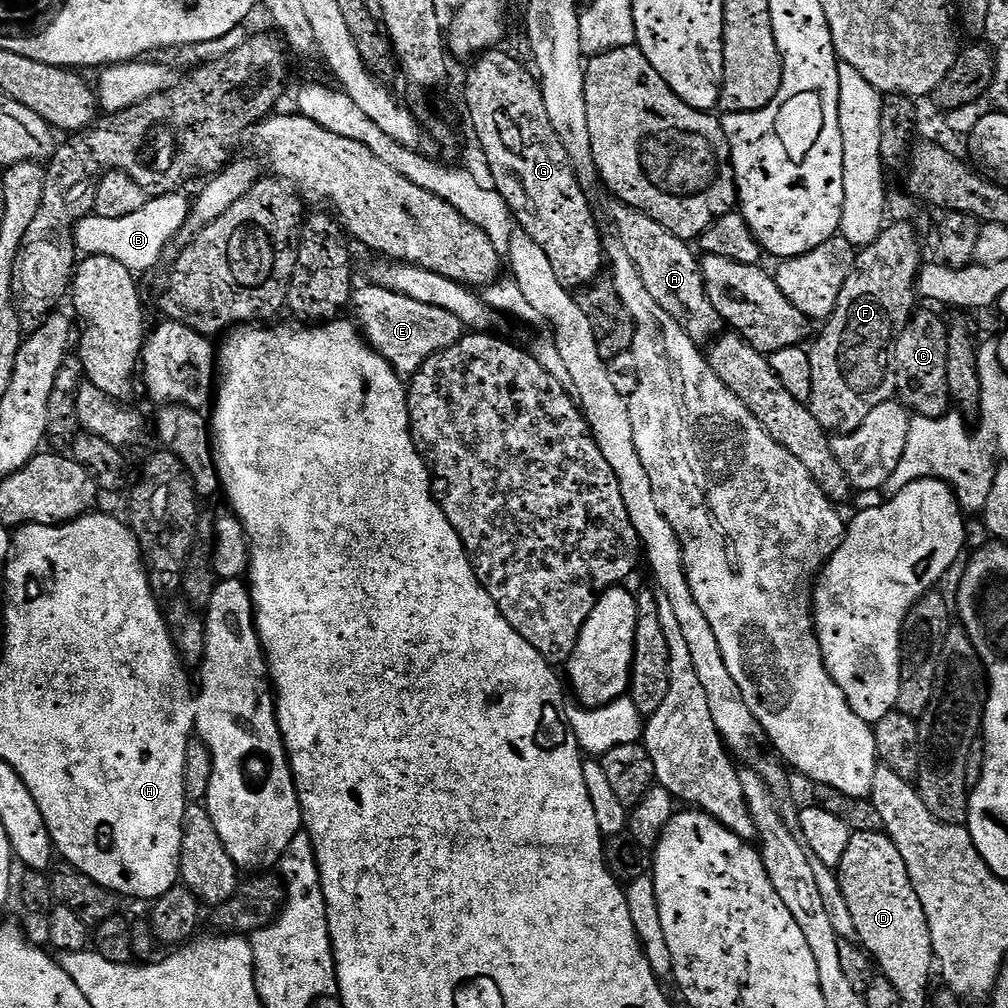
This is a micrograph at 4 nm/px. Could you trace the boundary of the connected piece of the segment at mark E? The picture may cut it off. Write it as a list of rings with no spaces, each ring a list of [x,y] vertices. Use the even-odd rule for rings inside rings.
[[[367,287],[355,289],[351,302],[351,307],[356,308],[355,319],[368,345],[386,358],[401,378],[411,378],[431,356],[454,346],[465,335],[464,324],[458,322],[450,310],[438,310],[438,306],[414,302],[414,298],[406,298],[385,288]]]

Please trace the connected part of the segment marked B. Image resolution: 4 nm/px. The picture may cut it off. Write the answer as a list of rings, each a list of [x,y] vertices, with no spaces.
[[[181,194],[145,199],[142,210],[126,214],[126,218],[102,218],[89,214],[76,224],[75,242],[77,253],[84,256],[105,256],[122,262],[126,270],[134,274],[148,272],[164,256],[168,243],[190,220],[190,200]]]

